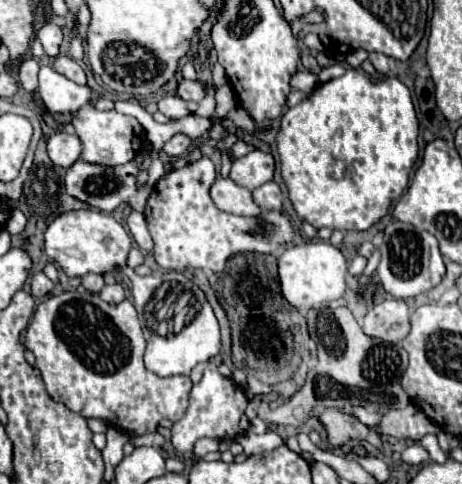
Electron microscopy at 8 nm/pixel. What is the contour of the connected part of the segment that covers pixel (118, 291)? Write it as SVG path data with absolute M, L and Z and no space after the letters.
M109 281L103 287L103 291L99 293L99 297L103 301L107 301L107 303L121 303L125 299L125 289L123 289L123 285L119 281Z

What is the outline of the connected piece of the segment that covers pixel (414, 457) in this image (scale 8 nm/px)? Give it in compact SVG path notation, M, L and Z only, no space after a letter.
M411 445L411 447L407 447L407 449L403 451L403 461L405 461L407 465L421 465L421 463L429 461L429 453L427 453L425 447L421 447L421 445Z

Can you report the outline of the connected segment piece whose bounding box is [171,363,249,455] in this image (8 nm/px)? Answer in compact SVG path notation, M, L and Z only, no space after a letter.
M209 363L205 367L203 379L193 385L189 393L189 407L183 415L183 419L175 421L171 427L171 443L177 453L187 455L193 449L193 443L201 437L213 437L213 439L235 439L237 435L245 433L249 429L249 421L245 417L245 407L247 407L247 397L241 391L239 385L235 385L229 377L219 375L217 367Z

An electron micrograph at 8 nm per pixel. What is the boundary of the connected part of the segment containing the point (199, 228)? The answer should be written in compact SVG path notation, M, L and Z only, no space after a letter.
M201 157L195 163L165 173L153 187L145 207L145 219L155 241L155 261L165 271L201 269L205 273L221 273L231 255L247 251L277 255L293 241L295 231L281 211L261 211L257 217L243 217L217 209L209 197L213 181L215 167L211 159Z

